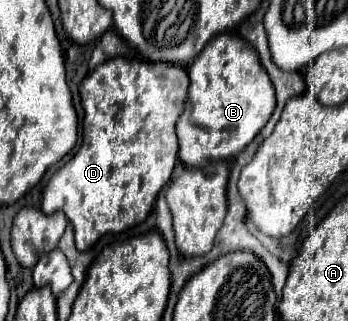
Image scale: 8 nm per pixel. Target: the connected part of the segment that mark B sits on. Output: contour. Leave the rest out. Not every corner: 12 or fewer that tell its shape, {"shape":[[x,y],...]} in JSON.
{"shape":[[220,33],[188,67],[178,159],[232,161],[276,107],[252,45]]}

